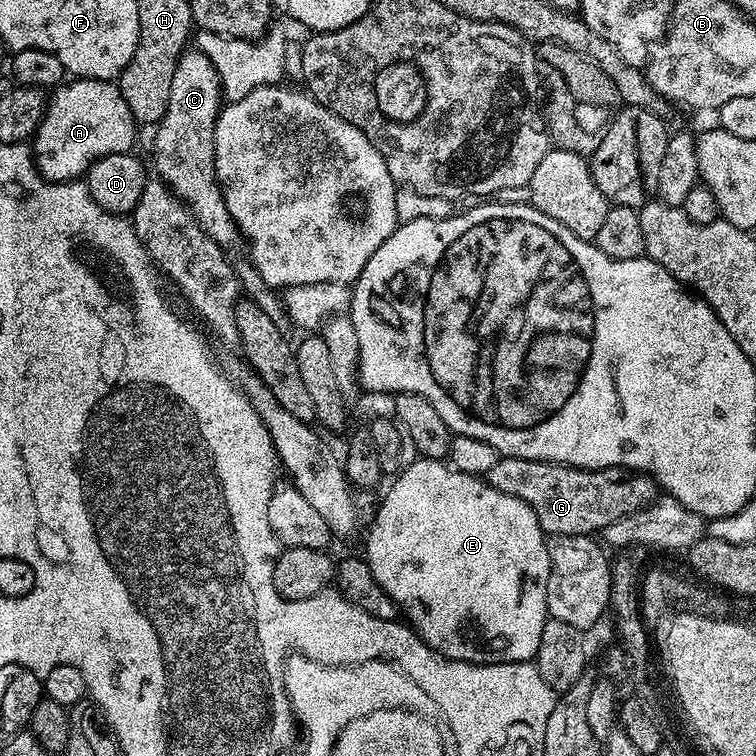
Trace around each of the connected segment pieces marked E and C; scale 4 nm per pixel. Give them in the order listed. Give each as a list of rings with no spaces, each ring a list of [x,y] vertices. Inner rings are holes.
[[[417,458],[409,463],[388,493],[380,500],[376,508],[376,517],[368,528],[368,537],[364,540],[363,559],[368,562],[370,574],[394,598],[400,607],[403,619],[420,635],[425,643],[435,652],[441,652],[447,660],[465,660],[471,664],[523,664],[531,661],[538,650],[538,642],[542,642],[542,626],[549,617],[546,606],[546,586],[550,578],[550,558],[548,557],[548,540],[540,528],[538,518],[532,515],[532,508],[526,502],[514,498],[510,494],[502,494],[502,490],[494,490],[487,479],[471,476],[465,472],[457,472],[455,468],[444,462],[436,462],[427,458]]]
[[[188,50],[180,57],[174,70],[174,86],[170,86],[170,106],[155,125],[156,172],[168,189],[188,205],[194,218],[210,238],[221,246],[238,240],[238,229],[230,210],[226,210],[220,185],[216,183],[214,166],[214,130],[220,117],[222,93],[220,79],[206,54]]]

